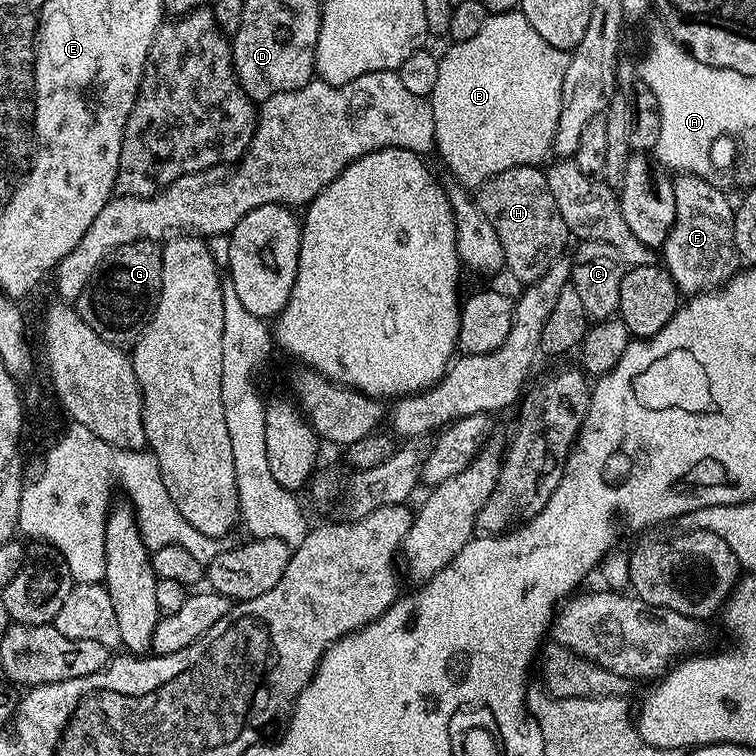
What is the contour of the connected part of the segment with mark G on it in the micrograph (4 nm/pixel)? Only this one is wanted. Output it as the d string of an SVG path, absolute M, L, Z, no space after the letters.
M139 240L116 248L106 257L99 272L75 301L82 322L106 342L121 350L131 349L140 340L162 290L162 248L151 240Z

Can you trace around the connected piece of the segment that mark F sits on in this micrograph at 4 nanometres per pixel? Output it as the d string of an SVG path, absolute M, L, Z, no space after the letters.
M691 174L677 175L674 180L674 226L662 249L662 264L684 294L718 288L738 271L734 204L728 201L722 189L715 188L710 181Z

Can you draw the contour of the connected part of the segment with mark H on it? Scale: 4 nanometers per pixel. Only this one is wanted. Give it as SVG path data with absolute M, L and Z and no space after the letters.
M527 164L502 170L502 174L480 185L474 199L482 214L490 220L491 226L494 226L494 231L502 242L507 271L512 271L513 278L521 280L521 285L527 286L542 278L542 274L550 270L552 263L565 255L564 247L567 246L568 240L570 241L570 233L562 218L562 210L558 210L558 202L554 202L554 194L550 194L548 177L543 167Z

